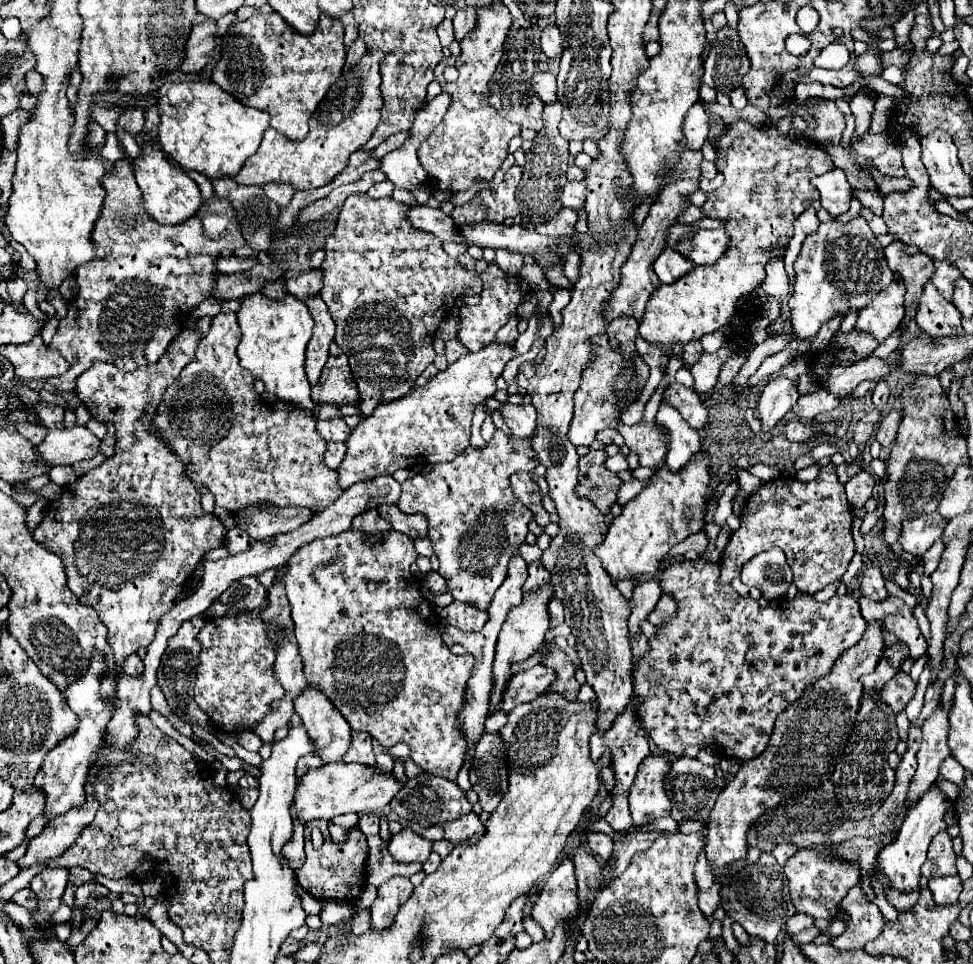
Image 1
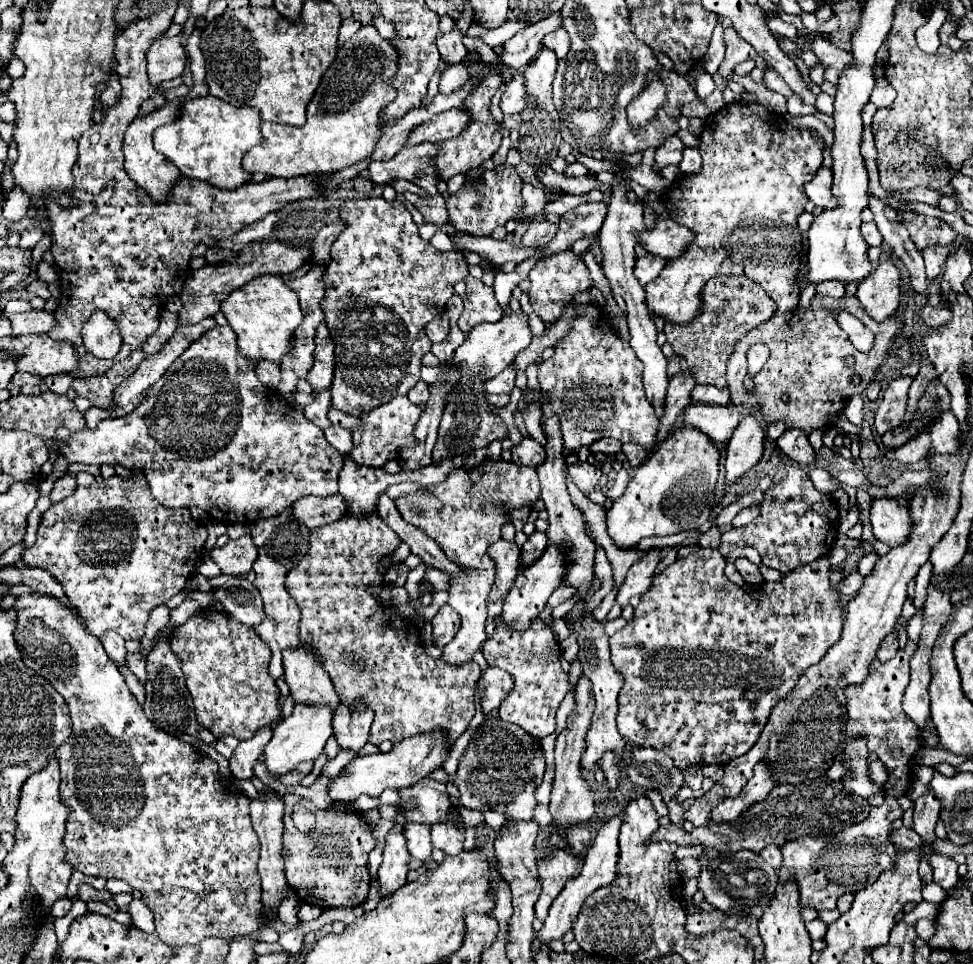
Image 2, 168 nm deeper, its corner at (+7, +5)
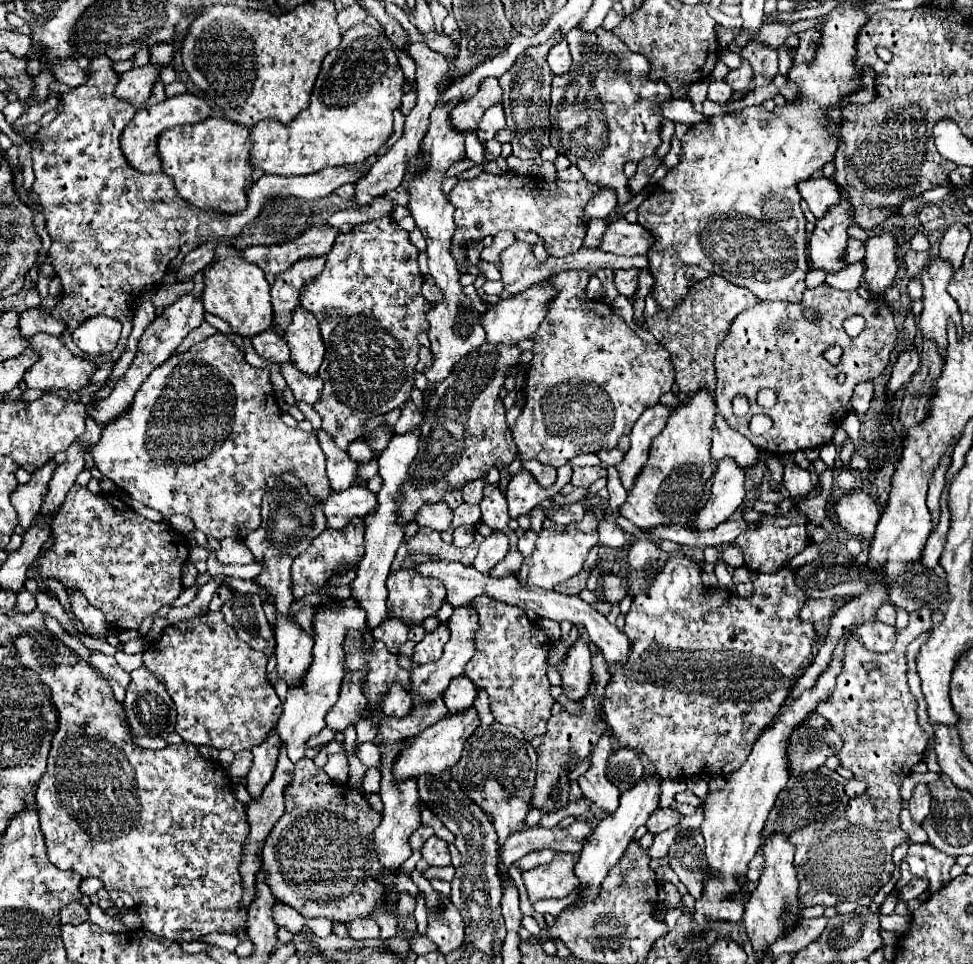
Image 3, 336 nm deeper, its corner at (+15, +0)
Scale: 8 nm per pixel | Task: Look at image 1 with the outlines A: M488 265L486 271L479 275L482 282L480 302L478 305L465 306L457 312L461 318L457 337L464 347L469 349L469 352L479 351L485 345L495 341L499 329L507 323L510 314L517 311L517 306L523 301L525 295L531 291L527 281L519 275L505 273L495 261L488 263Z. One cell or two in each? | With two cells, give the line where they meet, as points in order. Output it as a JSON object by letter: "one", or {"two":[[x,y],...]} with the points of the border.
{"A":"one"}

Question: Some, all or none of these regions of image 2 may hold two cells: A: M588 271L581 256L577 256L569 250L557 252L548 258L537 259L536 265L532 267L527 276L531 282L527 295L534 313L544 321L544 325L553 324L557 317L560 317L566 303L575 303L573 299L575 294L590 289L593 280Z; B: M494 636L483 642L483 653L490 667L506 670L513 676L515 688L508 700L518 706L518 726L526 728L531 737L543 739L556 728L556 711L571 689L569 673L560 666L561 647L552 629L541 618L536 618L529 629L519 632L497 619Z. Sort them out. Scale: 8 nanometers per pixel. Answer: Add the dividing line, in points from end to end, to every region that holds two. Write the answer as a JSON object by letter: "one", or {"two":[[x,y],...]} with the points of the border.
{"A":"one","B":"one"}

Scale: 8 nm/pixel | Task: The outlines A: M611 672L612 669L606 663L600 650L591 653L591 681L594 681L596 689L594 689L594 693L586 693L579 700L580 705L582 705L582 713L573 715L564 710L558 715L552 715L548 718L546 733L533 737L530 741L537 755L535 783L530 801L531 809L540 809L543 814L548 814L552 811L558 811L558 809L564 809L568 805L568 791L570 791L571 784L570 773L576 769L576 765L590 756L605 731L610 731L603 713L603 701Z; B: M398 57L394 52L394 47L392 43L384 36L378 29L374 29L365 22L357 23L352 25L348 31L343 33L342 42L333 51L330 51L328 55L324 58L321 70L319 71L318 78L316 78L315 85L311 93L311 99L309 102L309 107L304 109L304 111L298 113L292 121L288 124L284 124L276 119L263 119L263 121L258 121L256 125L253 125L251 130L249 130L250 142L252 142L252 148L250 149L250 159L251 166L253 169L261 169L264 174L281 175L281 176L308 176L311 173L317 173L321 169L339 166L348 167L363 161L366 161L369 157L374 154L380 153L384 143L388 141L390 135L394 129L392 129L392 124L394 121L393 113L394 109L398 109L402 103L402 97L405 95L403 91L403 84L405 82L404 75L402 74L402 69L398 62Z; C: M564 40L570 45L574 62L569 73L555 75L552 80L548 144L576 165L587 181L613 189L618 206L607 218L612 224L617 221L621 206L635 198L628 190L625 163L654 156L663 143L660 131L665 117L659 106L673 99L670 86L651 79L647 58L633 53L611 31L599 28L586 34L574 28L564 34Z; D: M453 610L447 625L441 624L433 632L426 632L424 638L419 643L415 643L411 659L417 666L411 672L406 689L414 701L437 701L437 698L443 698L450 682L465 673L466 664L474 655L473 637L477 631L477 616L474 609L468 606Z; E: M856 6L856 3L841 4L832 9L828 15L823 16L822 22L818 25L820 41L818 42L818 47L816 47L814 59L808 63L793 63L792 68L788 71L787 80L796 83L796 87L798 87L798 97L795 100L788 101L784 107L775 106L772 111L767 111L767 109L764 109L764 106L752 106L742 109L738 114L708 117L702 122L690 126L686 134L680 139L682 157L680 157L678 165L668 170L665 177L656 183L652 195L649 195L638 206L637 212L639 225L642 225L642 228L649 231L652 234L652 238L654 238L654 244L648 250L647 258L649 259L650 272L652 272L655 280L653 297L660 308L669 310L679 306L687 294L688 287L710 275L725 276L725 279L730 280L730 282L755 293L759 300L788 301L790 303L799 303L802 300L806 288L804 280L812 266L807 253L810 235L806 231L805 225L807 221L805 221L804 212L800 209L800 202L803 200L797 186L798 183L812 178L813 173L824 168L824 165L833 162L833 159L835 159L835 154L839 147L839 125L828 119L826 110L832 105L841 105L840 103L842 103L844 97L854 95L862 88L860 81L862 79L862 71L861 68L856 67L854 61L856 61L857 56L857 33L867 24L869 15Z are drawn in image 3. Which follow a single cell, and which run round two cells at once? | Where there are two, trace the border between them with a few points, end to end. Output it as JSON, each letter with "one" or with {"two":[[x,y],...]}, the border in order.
{"A":"one","B":"one","C":"one","D":{"two":[[446,625],[449,637],[443,645],[441,655],[434,661],[428,661],[417,666]]},"E":"one"}

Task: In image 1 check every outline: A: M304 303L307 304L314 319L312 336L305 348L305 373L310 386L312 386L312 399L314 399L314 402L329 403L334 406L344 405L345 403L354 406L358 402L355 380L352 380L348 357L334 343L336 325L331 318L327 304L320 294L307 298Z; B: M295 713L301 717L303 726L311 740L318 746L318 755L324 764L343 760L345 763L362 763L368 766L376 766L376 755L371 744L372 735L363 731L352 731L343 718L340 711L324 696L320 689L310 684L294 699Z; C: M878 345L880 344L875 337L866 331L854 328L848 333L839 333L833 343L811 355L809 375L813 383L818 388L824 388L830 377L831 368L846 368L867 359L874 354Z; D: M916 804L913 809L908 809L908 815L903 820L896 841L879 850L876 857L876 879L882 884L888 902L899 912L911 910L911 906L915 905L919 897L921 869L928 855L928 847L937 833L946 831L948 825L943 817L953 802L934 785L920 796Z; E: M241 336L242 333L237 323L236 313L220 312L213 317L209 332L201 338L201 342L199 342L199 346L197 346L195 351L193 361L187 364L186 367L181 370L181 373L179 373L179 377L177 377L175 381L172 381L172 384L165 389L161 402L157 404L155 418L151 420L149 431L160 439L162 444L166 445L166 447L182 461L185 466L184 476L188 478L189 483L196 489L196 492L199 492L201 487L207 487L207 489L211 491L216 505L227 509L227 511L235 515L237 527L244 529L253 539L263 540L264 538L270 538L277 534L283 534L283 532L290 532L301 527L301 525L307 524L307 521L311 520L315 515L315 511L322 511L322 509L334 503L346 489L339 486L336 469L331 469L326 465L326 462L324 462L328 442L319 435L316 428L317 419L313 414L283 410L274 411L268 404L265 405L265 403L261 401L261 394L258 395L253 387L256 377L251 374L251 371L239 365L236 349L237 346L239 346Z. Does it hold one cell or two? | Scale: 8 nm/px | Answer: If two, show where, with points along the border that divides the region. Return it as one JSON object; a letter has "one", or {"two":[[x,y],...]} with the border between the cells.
{"A":{"two":[[333,342],[327,348],[326,361],[318,376],[318,380],[312,386]]},"B":{"two":[[352,731],[350,733],[350,742],[342,755],[342,759]]},"C":"one","D":{"two":[[876,871],[882,874],[887,885],[893,889],[897,889],[900,892],[919,890]]},"E":{"two":[[314,511],[306,506],[296,505],[279,507],[246,506],[235,515]]}}

